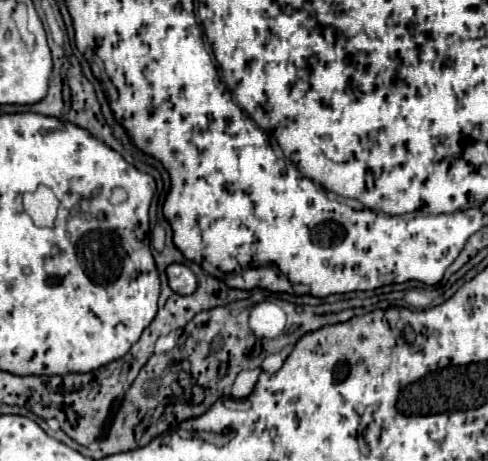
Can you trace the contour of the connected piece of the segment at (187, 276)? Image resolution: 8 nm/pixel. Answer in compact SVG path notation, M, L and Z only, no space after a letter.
M170 264L166 268L166 274L168 274L168 284L176 294L186 296L186 294L192 294L198 288L196 276L184 264Z

